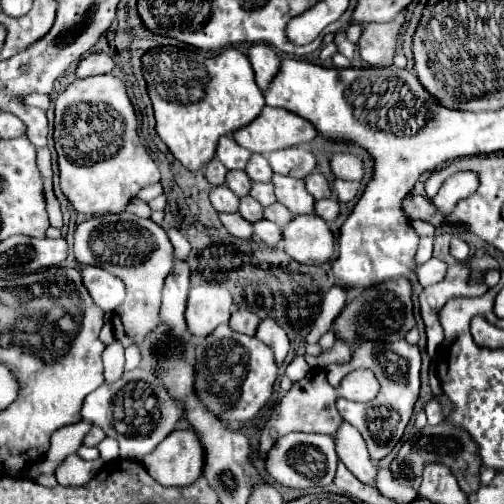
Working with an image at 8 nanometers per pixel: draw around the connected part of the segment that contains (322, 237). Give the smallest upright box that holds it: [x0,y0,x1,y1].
[282,214,334,264]

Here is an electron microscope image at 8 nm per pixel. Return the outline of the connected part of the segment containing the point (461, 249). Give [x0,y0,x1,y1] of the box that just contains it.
[450,236,470,260]

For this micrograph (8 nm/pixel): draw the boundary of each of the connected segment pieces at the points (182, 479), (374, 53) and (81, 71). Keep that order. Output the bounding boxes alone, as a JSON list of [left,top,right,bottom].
[[142,430,206,486],[360,12,404,68],[74,52,112,78]]

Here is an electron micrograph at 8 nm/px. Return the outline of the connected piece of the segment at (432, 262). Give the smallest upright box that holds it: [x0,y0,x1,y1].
[416,258,446,288]

